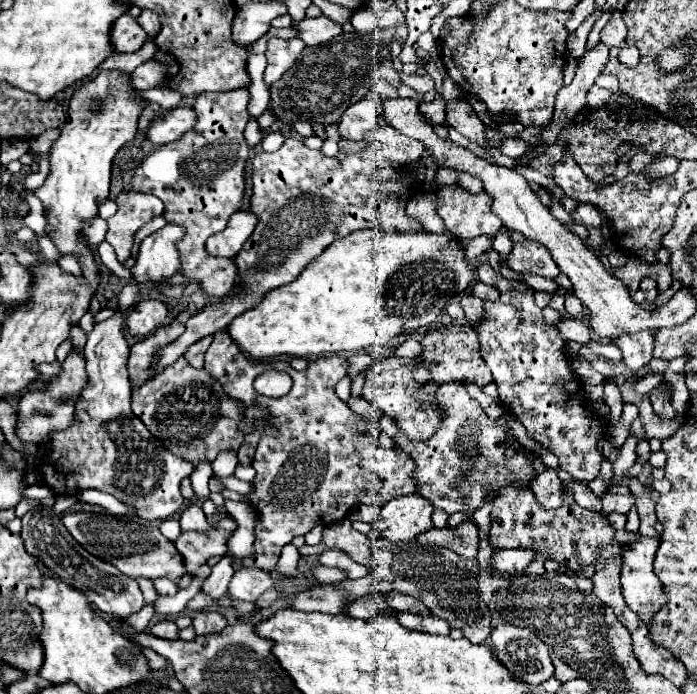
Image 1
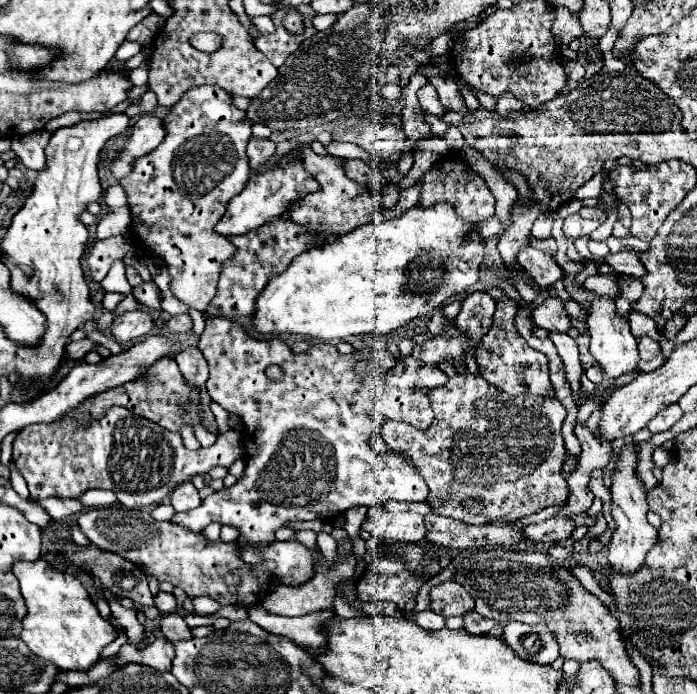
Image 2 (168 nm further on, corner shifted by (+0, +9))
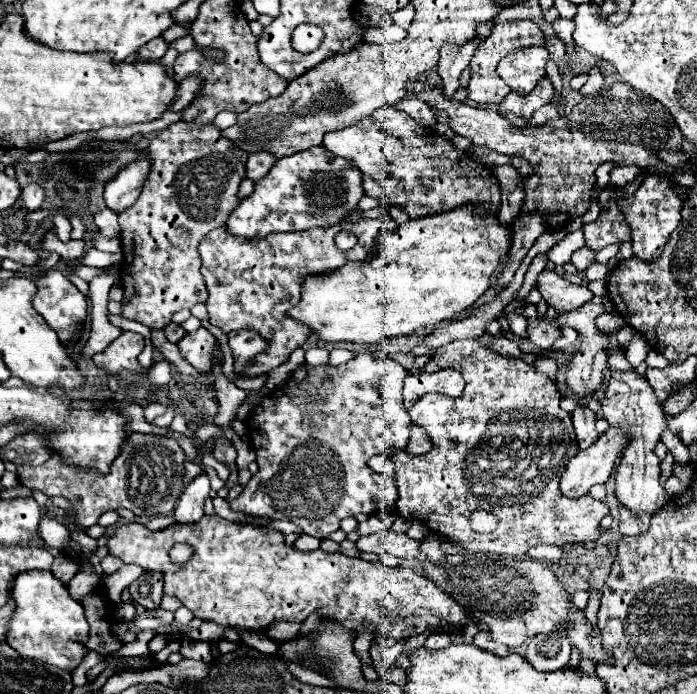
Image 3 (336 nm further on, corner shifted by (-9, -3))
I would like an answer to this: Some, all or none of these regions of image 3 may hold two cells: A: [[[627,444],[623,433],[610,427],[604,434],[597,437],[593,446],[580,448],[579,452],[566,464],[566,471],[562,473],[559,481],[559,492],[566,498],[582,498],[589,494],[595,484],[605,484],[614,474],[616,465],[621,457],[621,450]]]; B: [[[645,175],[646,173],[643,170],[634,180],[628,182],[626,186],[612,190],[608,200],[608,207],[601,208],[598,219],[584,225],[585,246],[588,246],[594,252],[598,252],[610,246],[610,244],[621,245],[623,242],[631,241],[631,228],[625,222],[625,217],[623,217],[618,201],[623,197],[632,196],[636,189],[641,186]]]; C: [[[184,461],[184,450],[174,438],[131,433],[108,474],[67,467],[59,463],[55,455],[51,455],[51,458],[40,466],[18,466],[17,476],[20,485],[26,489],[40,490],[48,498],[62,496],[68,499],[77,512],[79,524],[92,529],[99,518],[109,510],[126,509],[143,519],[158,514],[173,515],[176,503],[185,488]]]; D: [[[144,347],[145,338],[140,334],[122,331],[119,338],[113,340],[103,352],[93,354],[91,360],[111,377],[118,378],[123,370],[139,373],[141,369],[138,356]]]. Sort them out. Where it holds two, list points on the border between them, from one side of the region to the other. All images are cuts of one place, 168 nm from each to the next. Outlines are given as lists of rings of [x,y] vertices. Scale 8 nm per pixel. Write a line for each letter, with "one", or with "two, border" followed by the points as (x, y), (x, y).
A: one
B: one
C: one
D: one

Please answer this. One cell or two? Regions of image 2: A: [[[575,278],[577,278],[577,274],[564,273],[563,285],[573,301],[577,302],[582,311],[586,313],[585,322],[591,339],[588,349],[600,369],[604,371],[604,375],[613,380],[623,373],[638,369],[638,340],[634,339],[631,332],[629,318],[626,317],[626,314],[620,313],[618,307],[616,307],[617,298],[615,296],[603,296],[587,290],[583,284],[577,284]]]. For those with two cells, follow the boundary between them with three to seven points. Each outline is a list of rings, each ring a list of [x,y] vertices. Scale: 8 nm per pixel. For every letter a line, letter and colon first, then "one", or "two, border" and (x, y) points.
A: one

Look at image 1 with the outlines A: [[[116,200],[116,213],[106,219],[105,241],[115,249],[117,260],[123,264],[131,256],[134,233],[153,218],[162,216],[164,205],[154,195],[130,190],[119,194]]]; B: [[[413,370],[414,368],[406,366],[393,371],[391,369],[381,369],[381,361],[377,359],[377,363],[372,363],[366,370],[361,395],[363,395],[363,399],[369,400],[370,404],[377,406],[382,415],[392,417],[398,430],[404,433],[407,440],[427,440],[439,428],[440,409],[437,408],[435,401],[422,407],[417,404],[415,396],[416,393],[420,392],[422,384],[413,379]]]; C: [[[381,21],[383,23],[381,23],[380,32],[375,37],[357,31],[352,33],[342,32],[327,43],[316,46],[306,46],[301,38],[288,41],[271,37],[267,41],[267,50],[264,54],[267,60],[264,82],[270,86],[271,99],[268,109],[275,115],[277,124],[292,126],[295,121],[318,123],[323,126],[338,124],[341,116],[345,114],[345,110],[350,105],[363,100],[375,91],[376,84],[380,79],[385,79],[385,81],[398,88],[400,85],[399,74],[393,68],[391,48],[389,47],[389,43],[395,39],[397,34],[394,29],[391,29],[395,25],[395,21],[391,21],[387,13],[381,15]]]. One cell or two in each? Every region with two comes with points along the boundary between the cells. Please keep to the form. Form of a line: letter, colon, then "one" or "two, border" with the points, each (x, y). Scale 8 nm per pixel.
A: one
B: one
C: two, border (305, 45), (294, 63), (270, 86)

